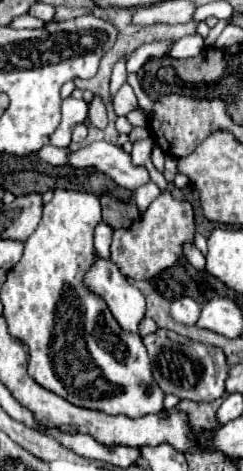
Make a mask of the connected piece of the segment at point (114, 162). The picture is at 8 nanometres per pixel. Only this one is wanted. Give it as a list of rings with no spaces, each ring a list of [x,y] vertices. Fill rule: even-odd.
[[[103,140],[79,148],[77,152],[71,152],[69,164],[75,168],[93,166],[103,174],[107,174],[117,186],[127,190],[137,190],[139,186],[151,182],[149,170],[145,166],[135,166],[131,162],[131,154],[127,154],[117,144],[103,142]]]

